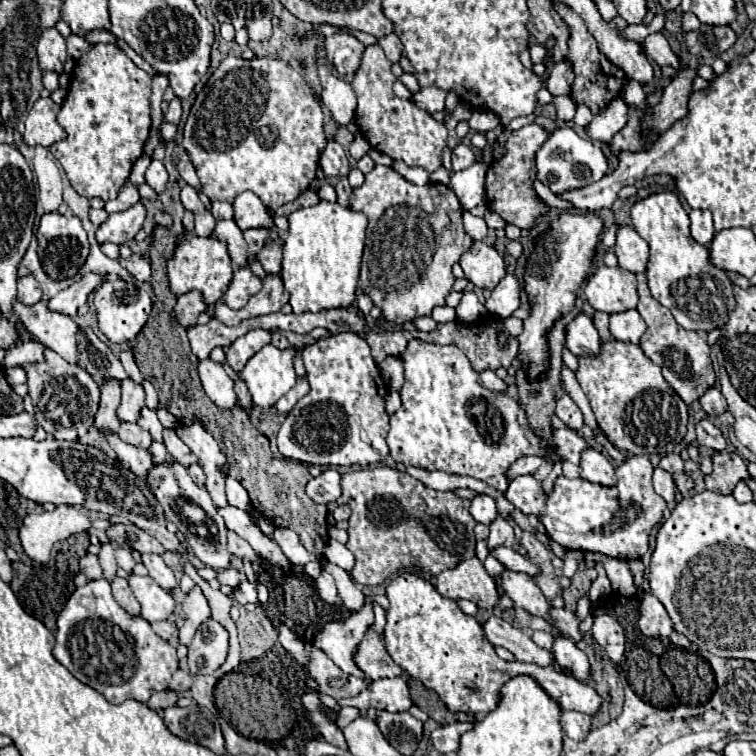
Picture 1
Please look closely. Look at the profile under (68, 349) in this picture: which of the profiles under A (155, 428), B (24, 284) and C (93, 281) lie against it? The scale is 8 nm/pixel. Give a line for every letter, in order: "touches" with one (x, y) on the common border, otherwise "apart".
A: apart
B: touches (28, 304)
C: touches (56, 310)

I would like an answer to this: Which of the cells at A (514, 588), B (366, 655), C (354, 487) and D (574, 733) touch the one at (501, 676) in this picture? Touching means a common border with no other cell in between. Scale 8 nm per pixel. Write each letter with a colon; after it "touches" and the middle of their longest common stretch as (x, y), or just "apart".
A: apart
B: touches (392, 658)
C: touches (407, 569)
D: touches (576, 710)

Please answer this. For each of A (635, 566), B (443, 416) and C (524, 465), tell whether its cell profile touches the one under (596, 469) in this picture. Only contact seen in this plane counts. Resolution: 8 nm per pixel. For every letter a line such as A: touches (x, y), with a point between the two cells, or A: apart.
A: apart
B: touches (581, 453)
C: apart

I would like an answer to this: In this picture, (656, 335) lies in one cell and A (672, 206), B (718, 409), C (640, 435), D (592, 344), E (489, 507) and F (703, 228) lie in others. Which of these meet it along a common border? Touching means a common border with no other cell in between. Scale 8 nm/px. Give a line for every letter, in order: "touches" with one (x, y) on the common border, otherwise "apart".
A: touches (669, 309)
B: touches (705, 391)
C: touches (663, 375)
D: apart
E: apart
F: apart

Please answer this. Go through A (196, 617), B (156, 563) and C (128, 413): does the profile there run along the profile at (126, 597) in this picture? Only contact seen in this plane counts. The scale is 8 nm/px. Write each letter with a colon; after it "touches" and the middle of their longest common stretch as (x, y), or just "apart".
A: apart
B: apart
C: apart

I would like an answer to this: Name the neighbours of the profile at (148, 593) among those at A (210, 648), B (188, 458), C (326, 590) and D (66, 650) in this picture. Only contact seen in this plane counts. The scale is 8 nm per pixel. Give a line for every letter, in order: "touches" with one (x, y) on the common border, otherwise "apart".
A: apart
B: apart
C: apart
D: touches (145, 619)

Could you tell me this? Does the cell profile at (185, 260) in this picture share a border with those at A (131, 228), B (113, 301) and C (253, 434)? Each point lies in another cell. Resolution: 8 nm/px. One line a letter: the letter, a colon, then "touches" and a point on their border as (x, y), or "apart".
A: apart
B: apart
C: touches (167, 271)

